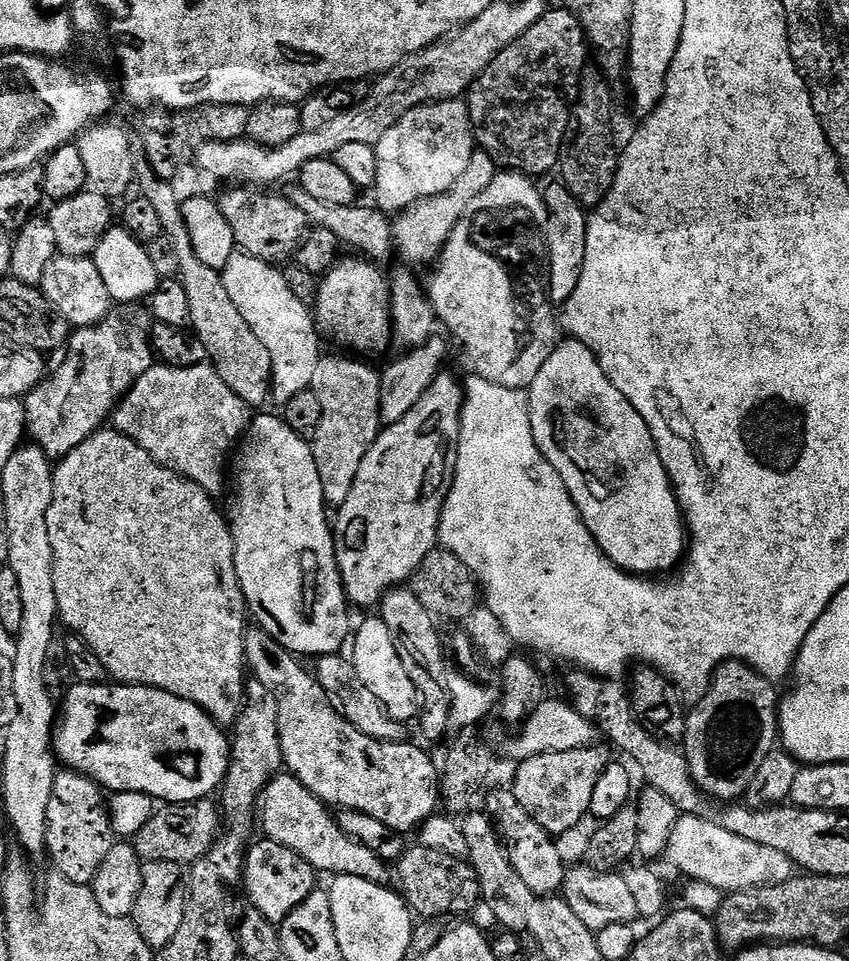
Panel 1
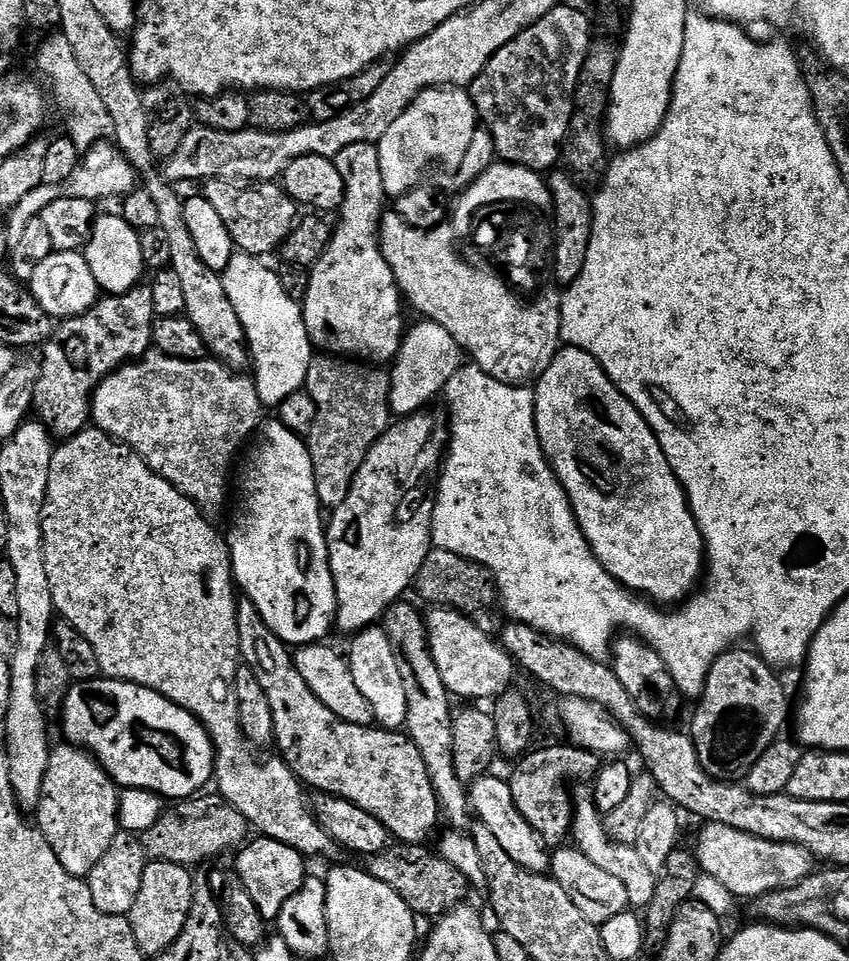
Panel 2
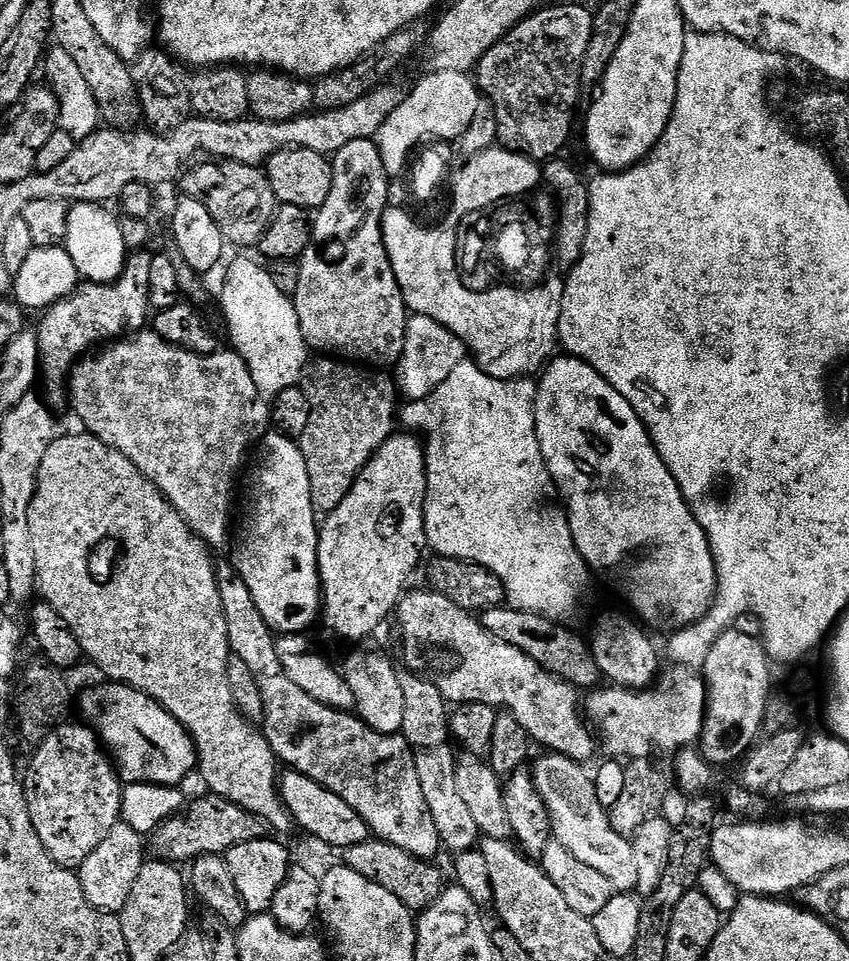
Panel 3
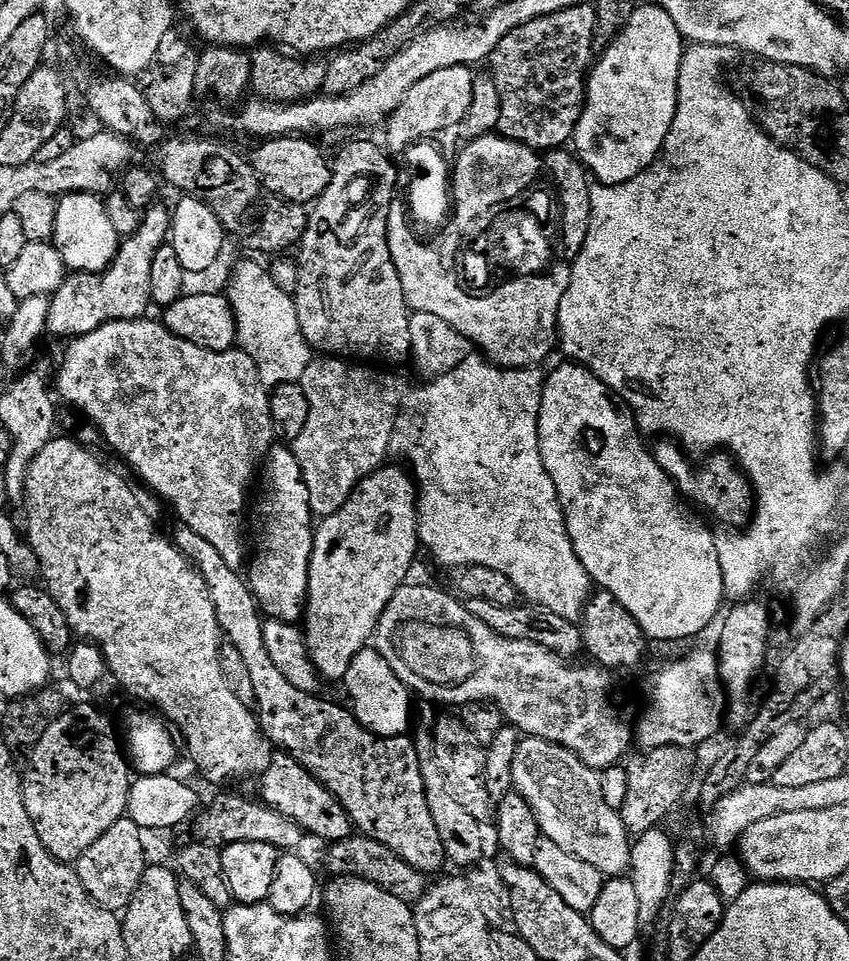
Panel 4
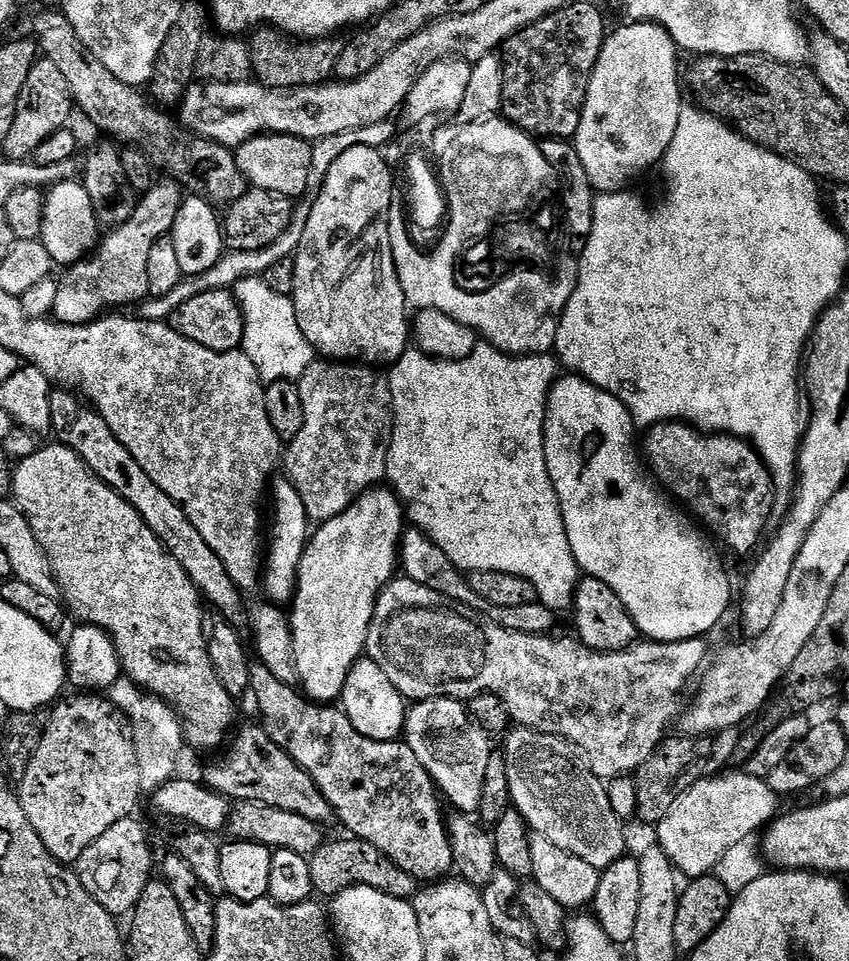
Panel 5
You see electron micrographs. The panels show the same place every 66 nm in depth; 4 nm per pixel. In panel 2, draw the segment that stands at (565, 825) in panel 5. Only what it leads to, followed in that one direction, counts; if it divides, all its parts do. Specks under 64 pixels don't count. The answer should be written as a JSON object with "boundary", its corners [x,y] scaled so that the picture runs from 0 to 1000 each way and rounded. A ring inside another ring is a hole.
{"boundary":[[[683,818],[677,821],[673,869],[676,871],[677,881],[682,882],[686,889],[690,889],[690,893],[695,893],[700,901],[714,905],[721,913],[728,914],[733,922],[737,922],[740,939],[746,946],[757,947],[763,944],[763,940],[770,934],[774,908],[768,907],[761,897],[756,897],[756,889],[751,889],[749,881],[729,878],[716,871],[711,863],[711,849],[702,841],[702,831],[697,828],[696,819]]]}

